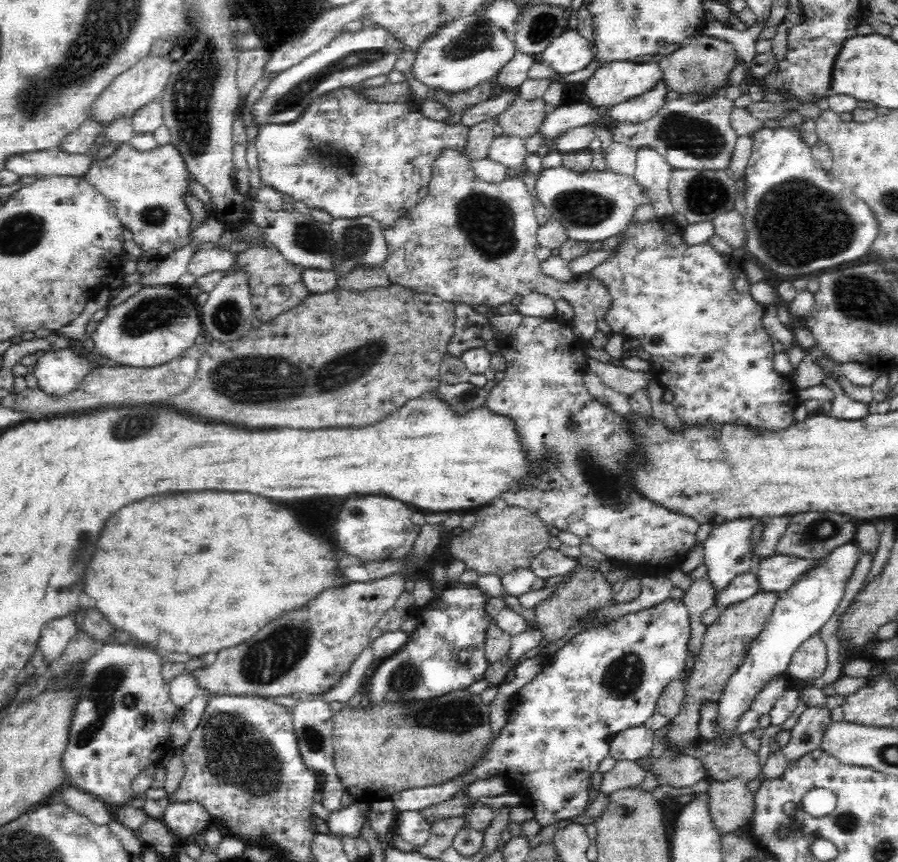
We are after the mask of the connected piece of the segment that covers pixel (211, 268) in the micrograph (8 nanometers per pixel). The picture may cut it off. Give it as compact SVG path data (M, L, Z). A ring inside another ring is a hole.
M212 248L206 250L198 250L188 261L187 272L201 278L212 272L224 272L229 266L232 266L232 253L225 248Z

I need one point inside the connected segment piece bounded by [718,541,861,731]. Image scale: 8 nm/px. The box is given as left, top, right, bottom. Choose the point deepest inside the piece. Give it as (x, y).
(801, 611)

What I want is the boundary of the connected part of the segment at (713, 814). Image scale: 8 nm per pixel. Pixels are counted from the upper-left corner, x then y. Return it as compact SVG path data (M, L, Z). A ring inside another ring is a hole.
M732 778L726 782L710 780L705 795L707 796L709 817L719 836L732 834L744 826L749 827L755 810L755 795L750 791L746 782L739 778Z

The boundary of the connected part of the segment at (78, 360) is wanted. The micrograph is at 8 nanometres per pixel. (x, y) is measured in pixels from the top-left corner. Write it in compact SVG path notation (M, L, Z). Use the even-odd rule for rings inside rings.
M68 347L46 352L34 365L38 386L48 394L63 395L72 392L96 363Z

